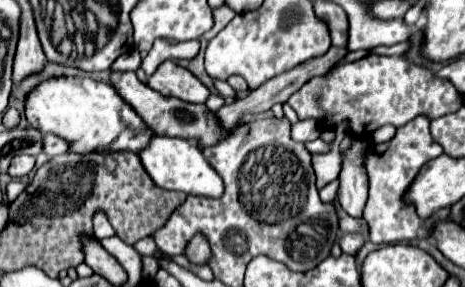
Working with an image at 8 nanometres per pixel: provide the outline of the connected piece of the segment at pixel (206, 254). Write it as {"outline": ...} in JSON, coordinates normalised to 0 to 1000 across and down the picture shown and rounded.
{"outline":[[[424,812],[424,819],[415,819],[415,833],[402,847],[394,889],[398,889],[398,895],[406,902],[406,916],[415,916],[415,923],[449,923],[458,882],[454,882],[454,854],[449,854],[445,826],[441,826],[437,812]]]}

